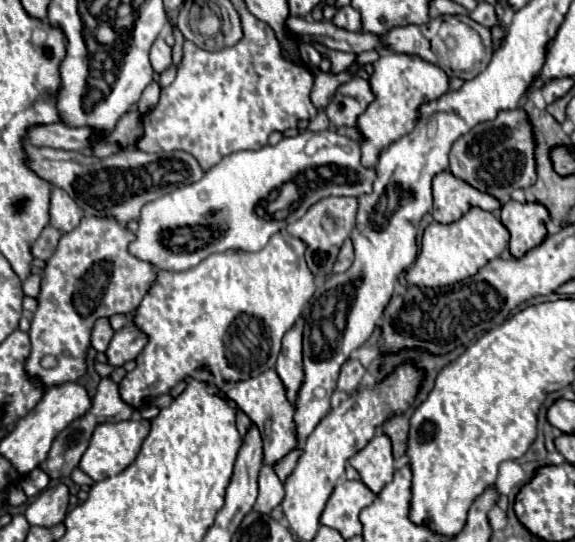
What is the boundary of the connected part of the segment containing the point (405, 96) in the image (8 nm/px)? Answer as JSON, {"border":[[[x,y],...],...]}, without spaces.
{"border":[[[385,52],[379,56],[377,62],[373,62],[373,74],[369,78],[371,90],[375,94],[375,100],[367,106],[367,110],[357,118],[357,132],[361,136],[361,164],[365,168],[373,168],[377,164],[377,158],[383,148],[387,148],[391,142],[399,140],[411,128],[415,128],[417,120],[417,108],[425,100],[435,100],[443,96],[443,92],[449,90],[447,74],[437,68],[435,64],[427,64],[425,60],[419,60],[417,56],[403,56],[397,52]]]}

